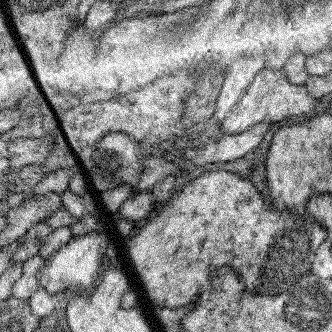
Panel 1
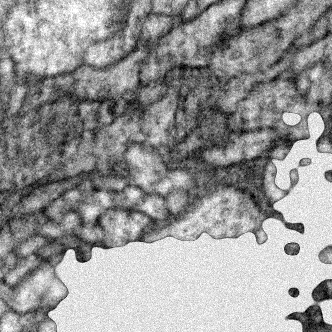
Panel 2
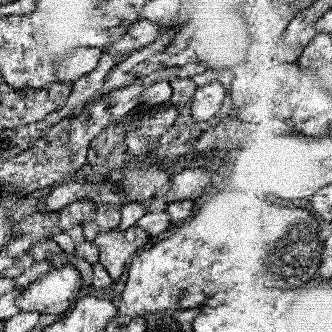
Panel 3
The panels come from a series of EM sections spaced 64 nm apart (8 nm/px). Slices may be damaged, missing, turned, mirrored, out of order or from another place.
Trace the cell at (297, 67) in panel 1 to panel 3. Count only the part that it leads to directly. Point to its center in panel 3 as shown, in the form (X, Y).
(323, 53)

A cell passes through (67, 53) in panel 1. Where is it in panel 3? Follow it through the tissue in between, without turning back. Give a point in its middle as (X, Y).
(73, 65)

